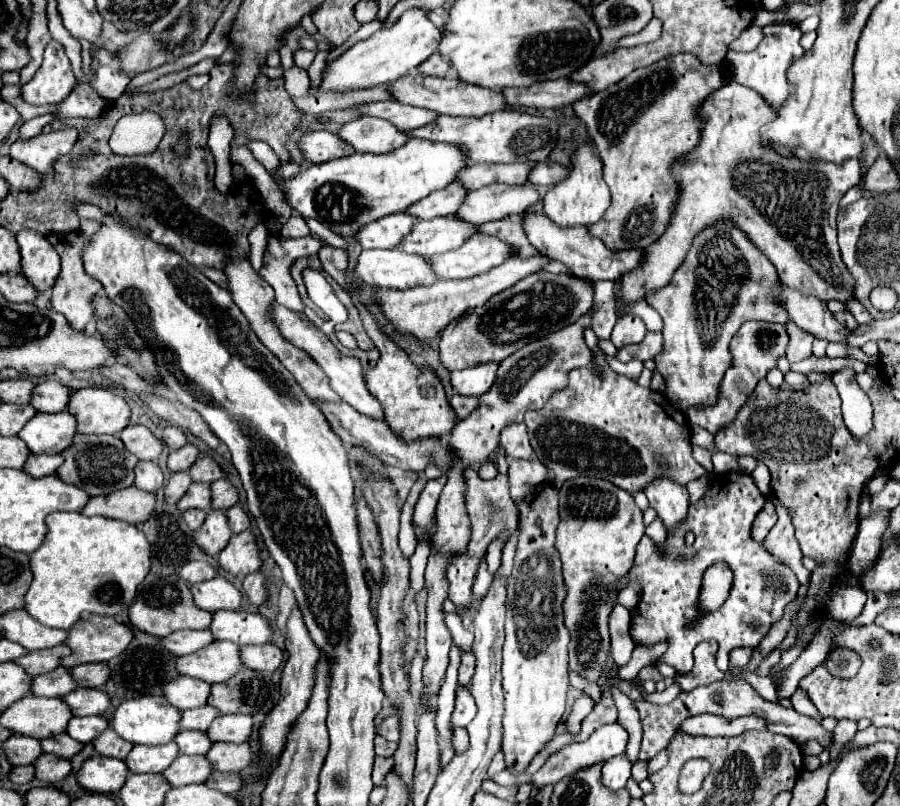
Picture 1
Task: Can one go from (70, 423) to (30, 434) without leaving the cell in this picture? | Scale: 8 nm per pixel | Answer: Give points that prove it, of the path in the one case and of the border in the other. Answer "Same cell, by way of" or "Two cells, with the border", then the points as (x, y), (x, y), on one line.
Same cell, by way of (62, 429), (45, 428)

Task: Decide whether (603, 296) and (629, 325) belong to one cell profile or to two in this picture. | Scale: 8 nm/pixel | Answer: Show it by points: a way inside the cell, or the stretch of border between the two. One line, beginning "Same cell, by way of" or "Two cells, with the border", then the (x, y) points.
Two cells, with the border (611, 339), (612, 330), (614, 329), (616, 322), (618, 321), (619, 315)

